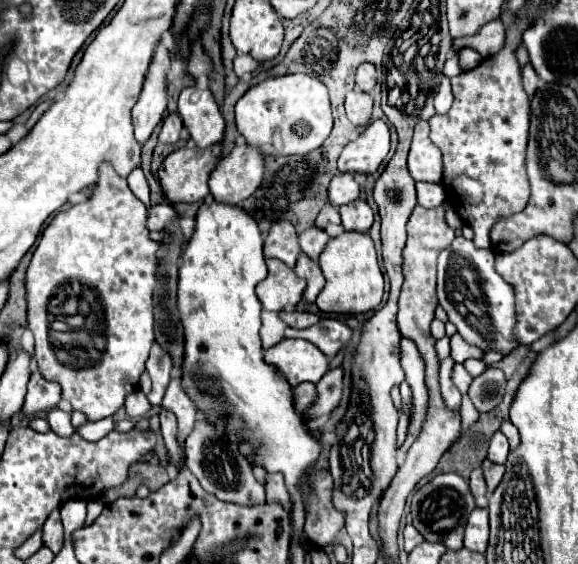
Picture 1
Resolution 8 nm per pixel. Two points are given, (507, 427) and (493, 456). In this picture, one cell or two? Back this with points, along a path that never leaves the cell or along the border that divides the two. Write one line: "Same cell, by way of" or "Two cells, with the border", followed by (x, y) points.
Two cells, with the border (499, 431), (503, 432), (504, 436), (508, 439), (509, 449)

